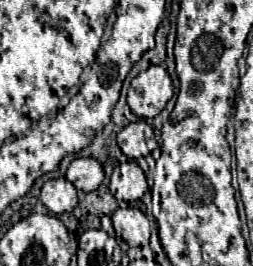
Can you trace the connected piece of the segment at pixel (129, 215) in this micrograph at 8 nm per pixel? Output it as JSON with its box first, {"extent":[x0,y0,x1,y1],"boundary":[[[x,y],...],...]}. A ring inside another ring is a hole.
{"extent":[112,208,152,247],"boundary":[[[119,208],[112,215],[112,223],[116,236],[122,237],[130,247],[149,244],[152,225],[138,208]]]}

